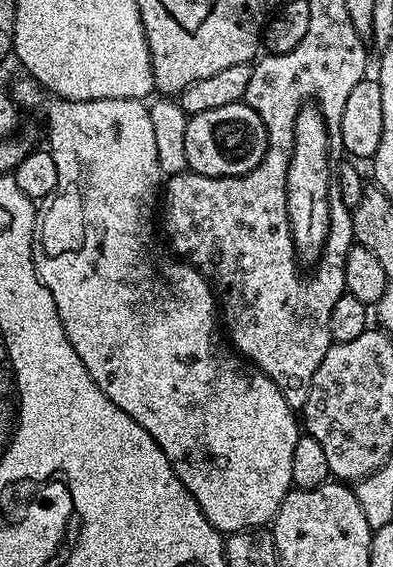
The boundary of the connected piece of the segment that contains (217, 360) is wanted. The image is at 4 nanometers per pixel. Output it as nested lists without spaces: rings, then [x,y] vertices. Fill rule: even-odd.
[[[51,98],[51,103],[46,107],[46,123],[50,126],[50,144],[48,150],[50,156],[56,161],[56,173],[58,180],[56,181],[56,189],[52,189],[50,198],[43,199],[37,204],[36,214],[34,217],[34,268],[38,274],[38,280],[48,289],[48,293],[52,293],[52,301],[56,301],[56,309],[60,313],[60,321],[64,325],[64,333],[68,337],[68,341],[72,345],[72,349],[76,349],[76,353],[80,357],[80,361],[84,361],[84,365],[88,369],[88,373],[92,377],[92,381],[96,381],[98,388],[105,393],[108,398],[114,402],[121,411],[128,413],[128,417],[132,417],[132,421],[140,424],[148,434],[153,437],[163,453],[168,457],[168,461],[173,465],[174,472],[180,477],[180,481],[192,493],[192,497],[197,501],[199,507],[202,508],[204,517],[208,517],[208,521],[217,531],[229,533],[232,531],[249,531],[252,527],[260,527],[269,524],[274,518],[274,514],[278,511],[278,507],[282,504],[282,498],[286,492],[291,490],[294,478],[292,477],[292,453],[296,449],[296,441],[300,434],[300,423],[296,418],[295,412],[284,401],[284,397],[280,393],[280,389],[276,389],[276,385],[270,380],[265,373],[253,363],[239,357],[228,346],[227,340],[224,338],[223,332],[220,330],[220,315],[216,310],[216,296],[208,282],[195,267],[190,266],[185,261],[173,261],[174,263],[162,263],[157,267],[154,264],[154,247],[150,243],[146,243],[146,239],[142,234],[146,231],[146,226],[150,223],[150,218],[155,218],[156,207],[154,211],[154,202],[160,199],[160,184],[163,182],[164,176],[160,165],[156,161],[156,140],[152,134],[152,117],[150,116],[150,108],[143,100],[140,99],[59,99]]]

